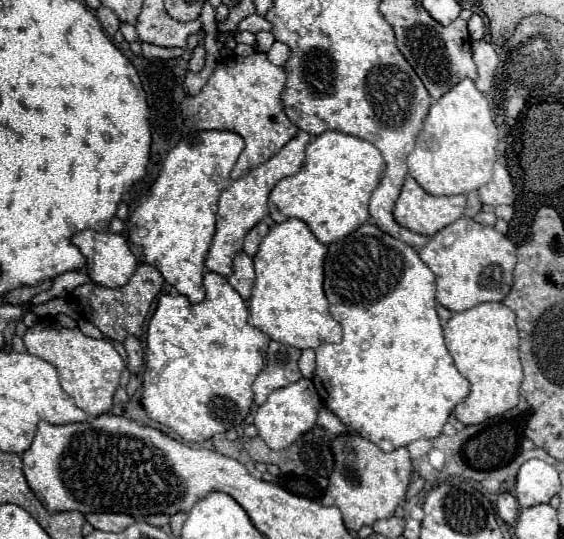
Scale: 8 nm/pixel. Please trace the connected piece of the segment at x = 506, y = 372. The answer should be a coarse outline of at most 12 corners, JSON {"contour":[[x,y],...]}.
{"contour":[[453,313],[443,335],[471,383],[455,417],[513,409],[523,381],[515,313]]}

